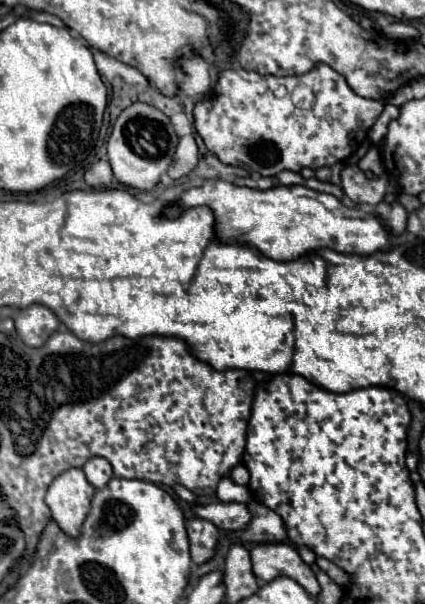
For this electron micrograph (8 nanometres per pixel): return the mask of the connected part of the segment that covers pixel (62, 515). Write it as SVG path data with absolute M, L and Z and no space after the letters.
M68 468L58 474L46 492L46 504L52 518L68 536L78 536L80 526L90 510L94 486L86 480L82 468Z

